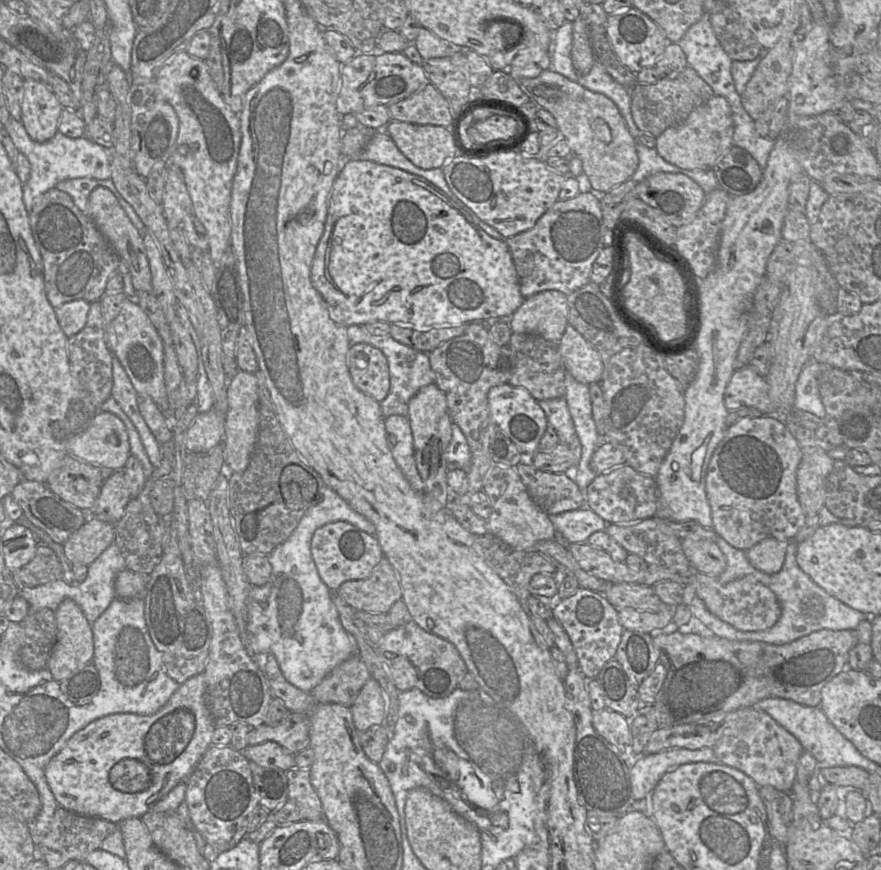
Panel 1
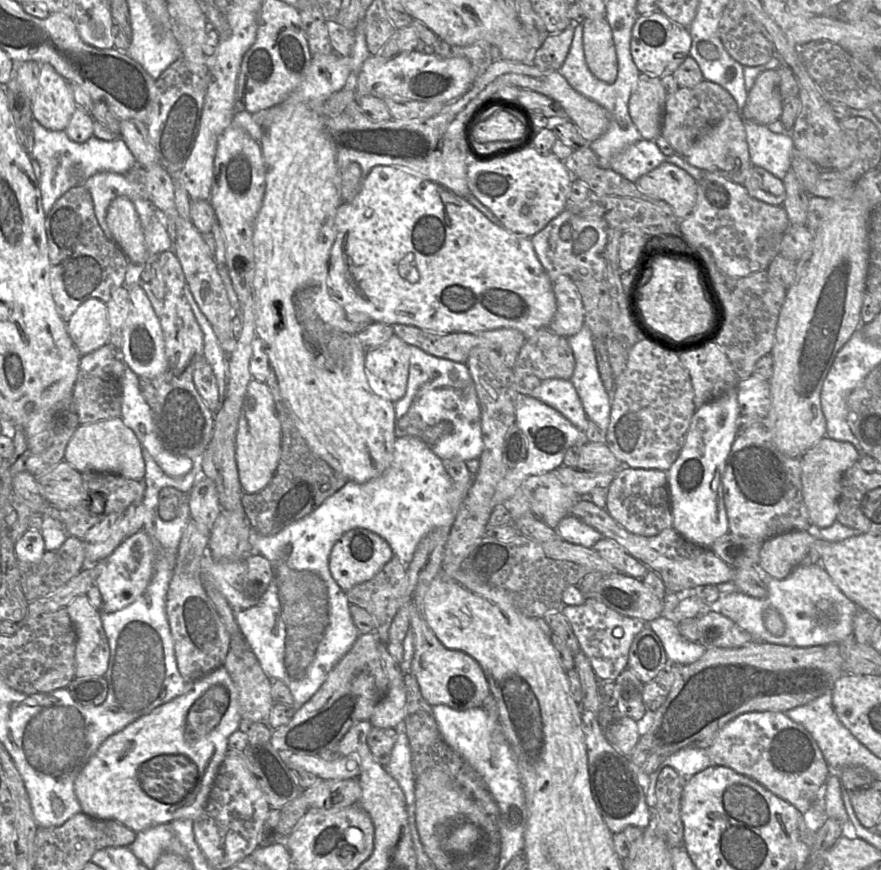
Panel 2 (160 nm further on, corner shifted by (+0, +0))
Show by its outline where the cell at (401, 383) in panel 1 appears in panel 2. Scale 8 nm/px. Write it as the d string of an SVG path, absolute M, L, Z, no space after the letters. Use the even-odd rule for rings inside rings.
M410 345L410 366L405 394L394 402L397 437L414 436L422 440L442 460L479 458L483 450L481 409L474 381L465 363L433 356Z

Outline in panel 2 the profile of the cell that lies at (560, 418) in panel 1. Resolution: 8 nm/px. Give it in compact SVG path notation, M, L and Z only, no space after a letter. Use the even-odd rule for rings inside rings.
M546 379L531 391L530 396L560 412L582 432L588 429L590 420L571 380Z

